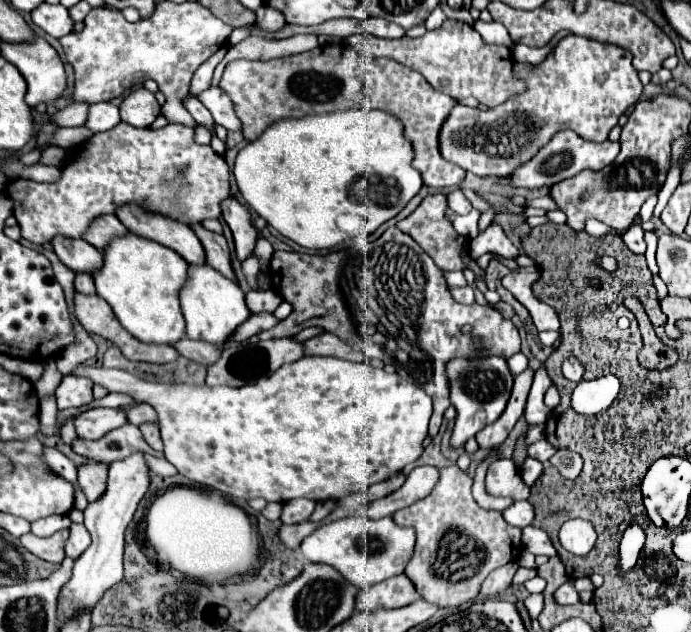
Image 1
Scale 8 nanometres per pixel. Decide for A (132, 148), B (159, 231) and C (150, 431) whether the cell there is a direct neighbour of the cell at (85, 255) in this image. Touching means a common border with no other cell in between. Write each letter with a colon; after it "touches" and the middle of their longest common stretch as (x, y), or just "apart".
A: touches (65, 237)
B: apart
C: apart

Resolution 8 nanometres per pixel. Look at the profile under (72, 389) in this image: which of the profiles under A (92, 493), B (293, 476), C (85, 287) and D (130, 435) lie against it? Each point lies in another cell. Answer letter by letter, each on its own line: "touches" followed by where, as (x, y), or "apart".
A: apart
B: touches (84, 376)
C: apart
D: apart

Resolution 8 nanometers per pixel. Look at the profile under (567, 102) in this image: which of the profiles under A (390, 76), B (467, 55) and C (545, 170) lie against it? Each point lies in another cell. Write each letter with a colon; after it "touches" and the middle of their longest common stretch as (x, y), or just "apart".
A: touches (438, 143)
B: touches (512, 96)
C: touches (549, 141)

